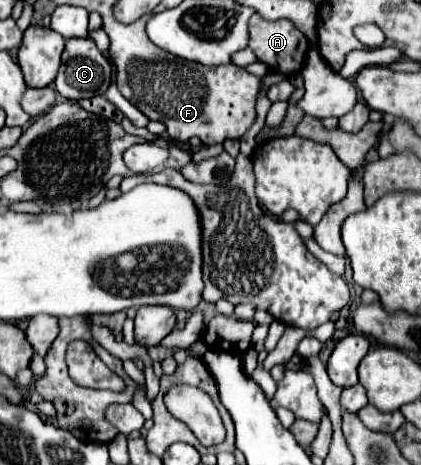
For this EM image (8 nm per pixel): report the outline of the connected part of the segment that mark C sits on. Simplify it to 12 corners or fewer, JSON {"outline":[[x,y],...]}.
{"outline":[[70,38],[56,76],[68,100],[104,94],[112,66],[90,38]]}

